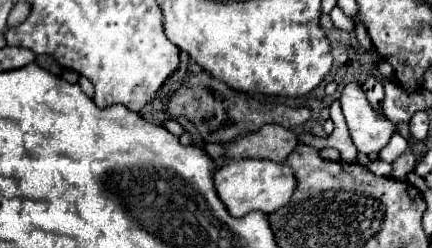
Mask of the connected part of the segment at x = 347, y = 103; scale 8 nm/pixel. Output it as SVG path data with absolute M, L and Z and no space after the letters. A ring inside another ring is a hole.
M350 83L340 97L342 111L348 123L350 137L360 153L380 151L396 131L392 121L384 115L376 115L370 107L360 83Z

